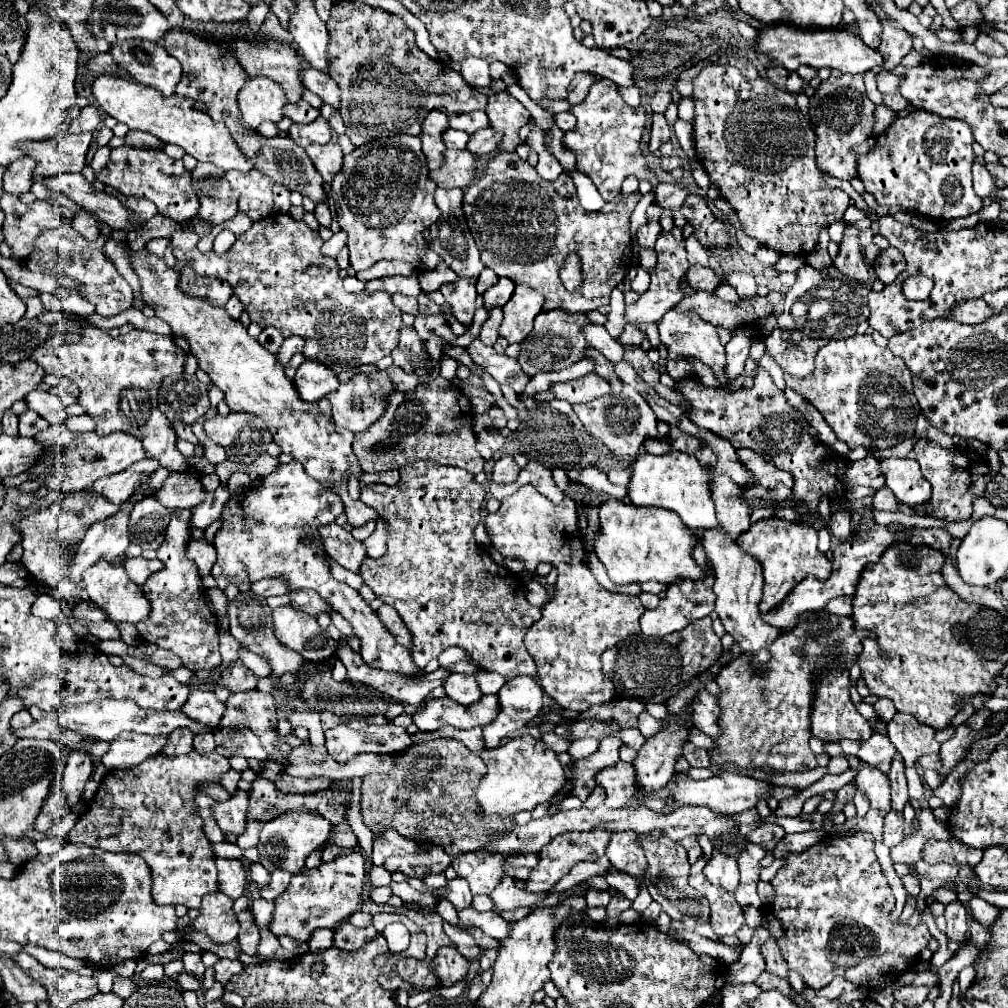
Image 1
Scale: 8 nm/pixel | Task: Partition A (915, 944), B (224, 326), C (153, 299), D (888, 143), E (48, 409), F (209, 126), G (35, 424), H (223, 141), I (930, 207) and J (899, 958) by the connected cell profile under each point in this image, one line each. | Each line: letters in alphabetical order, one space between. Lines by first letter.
A J
B C
D I
E
F H
G

